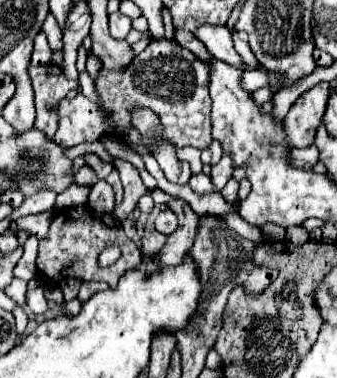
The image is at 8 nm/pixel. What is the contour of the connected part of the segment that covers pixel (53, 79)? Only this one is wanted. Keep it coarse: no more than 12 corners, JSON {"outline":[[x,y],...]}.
{"outline":[[57,64],[29,66],[35,128],[47,140],[59,128],[59,102],[77,80]]}

